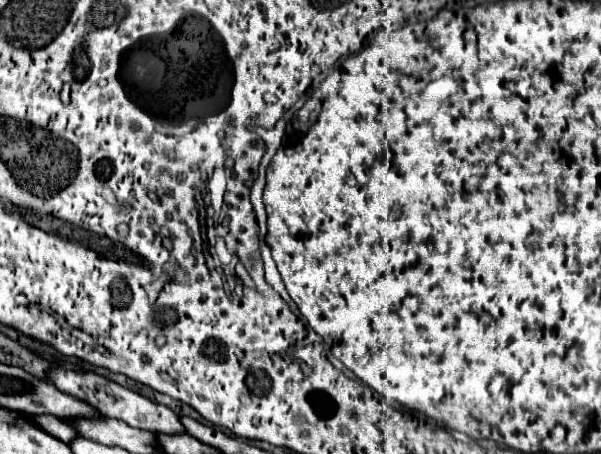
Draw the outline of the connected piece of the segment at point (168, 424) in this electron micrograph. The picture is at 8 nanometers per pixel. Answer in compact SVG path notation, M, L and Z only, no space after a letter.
M52 364L50 368L50 376L46 376L60 392L66 392L70 396L78 396L78 400L86 400L86 404L90 404L92 408L98 410L98 414L108 416L108 418L116 418L116 420L124 420L126 424L134 426L134 428L142 428L142 430L150 430L154 434L180 434L184 432L178 416L162 406L156 404L104 376L98 376L94 372L74 372L68 368L58 368L58 364Z

